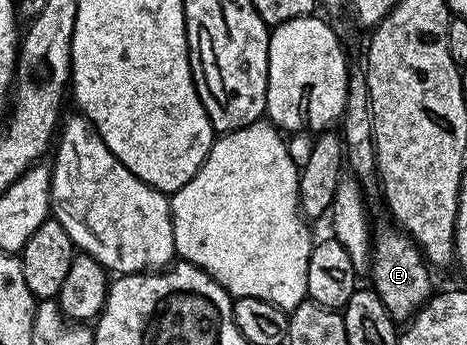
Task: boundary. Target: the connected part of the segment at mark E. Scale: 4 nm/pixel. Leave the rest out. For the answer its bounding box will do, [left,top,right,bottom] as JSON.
[368,226,432,321]

